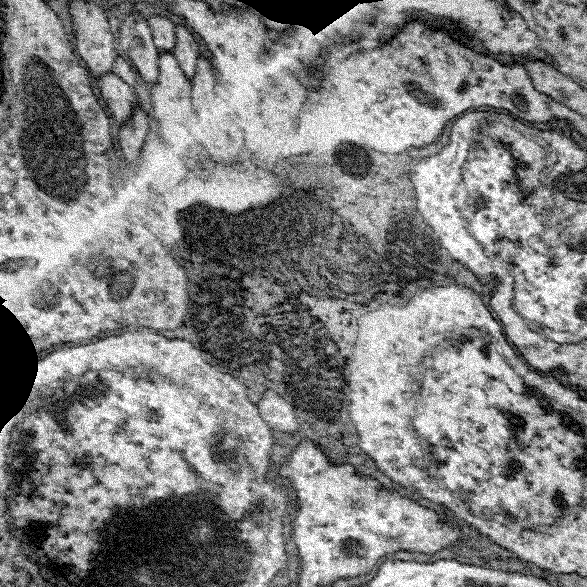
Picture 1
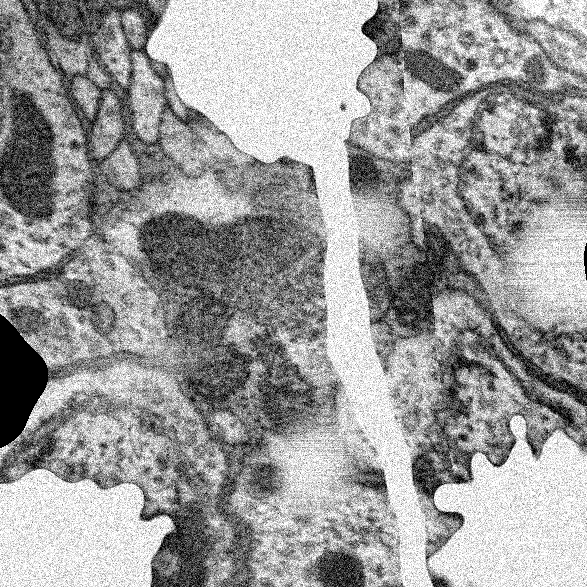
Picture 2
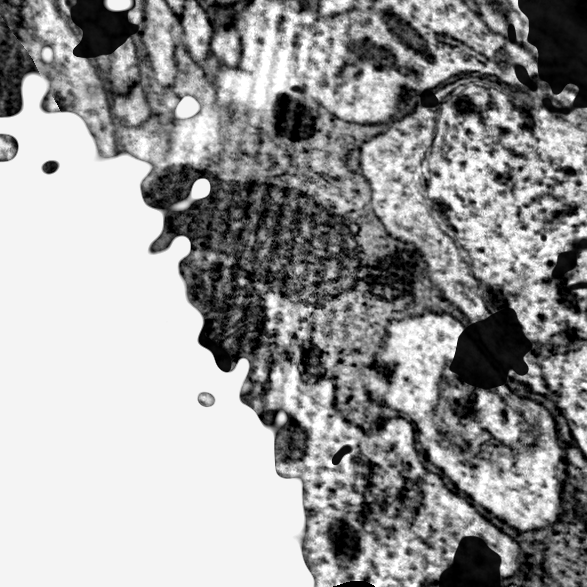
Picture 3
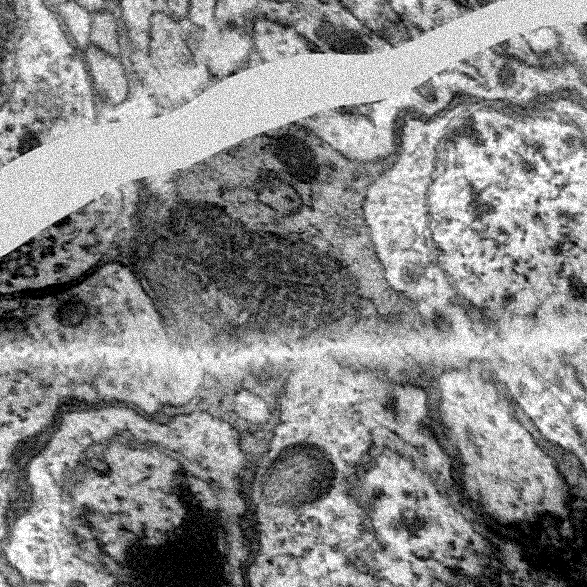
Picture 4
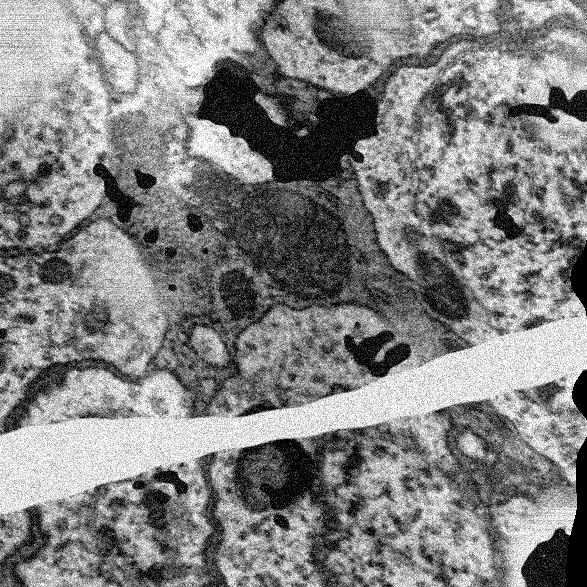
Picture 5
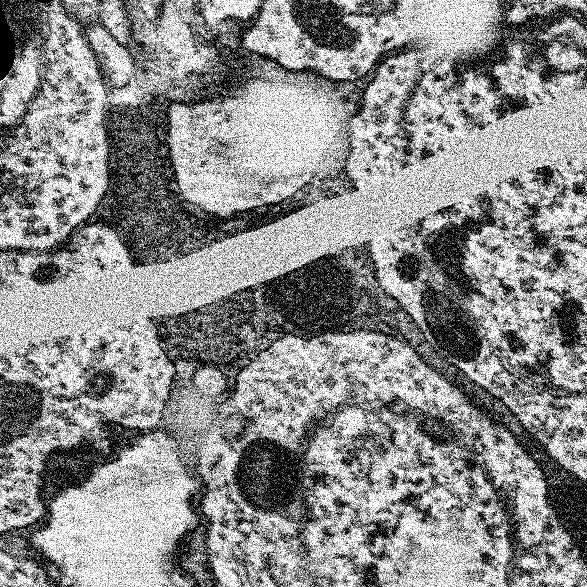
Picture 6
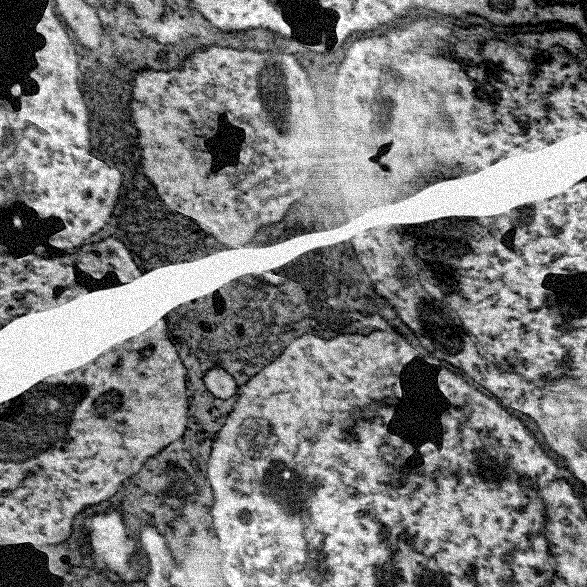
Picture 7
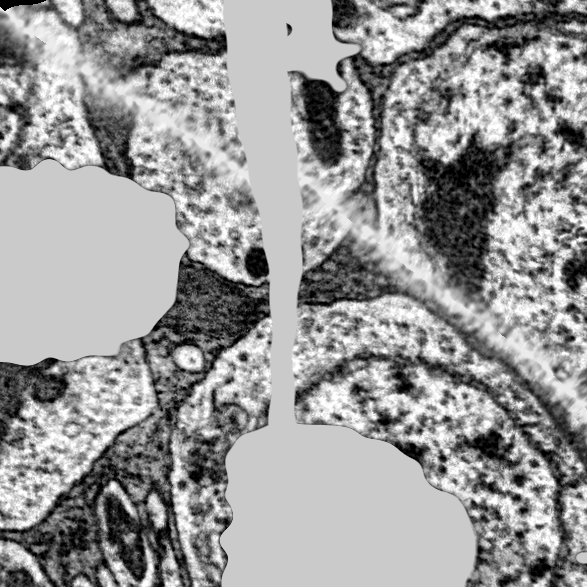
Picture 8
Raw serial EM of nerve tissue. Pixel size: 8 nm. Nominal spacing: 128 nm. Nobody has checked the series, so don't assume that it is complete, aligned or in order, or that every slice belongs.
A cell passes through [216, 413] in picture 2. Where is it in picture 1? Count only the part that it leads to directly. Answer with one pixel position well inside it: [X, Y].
[278, 412]

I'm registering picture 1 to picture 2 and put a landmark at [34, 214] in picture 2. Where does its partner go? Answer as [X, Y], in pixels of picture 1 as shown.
[59, 197]

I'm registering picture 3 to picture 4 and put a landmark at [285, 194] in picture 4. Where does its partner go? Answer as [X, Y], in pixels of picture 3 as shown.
[277, 151]

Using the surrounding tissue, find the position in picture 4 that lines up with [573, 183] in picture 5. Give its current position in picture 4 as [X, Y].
[570, 209]

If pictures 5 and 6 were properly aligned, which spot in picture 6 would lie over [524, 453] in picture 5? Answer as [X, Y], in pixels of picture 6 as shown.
[519, 431]

